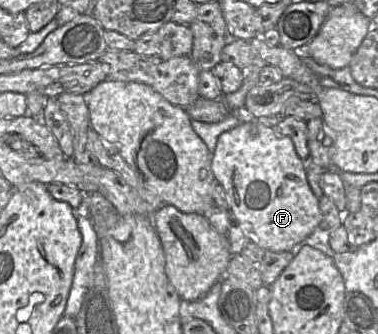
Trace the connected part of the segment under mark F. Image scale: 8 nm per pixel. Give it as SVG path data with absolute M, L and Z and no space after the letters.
M251 120L219 135L211 156L211 170L227 195L229 211L241 230L250 241L262 248L273 252L292 251L296 246L302 246L300 243L305 241L322 221L319 199L308 184L305 160L297 154L292 139L280 135L274 127Z

